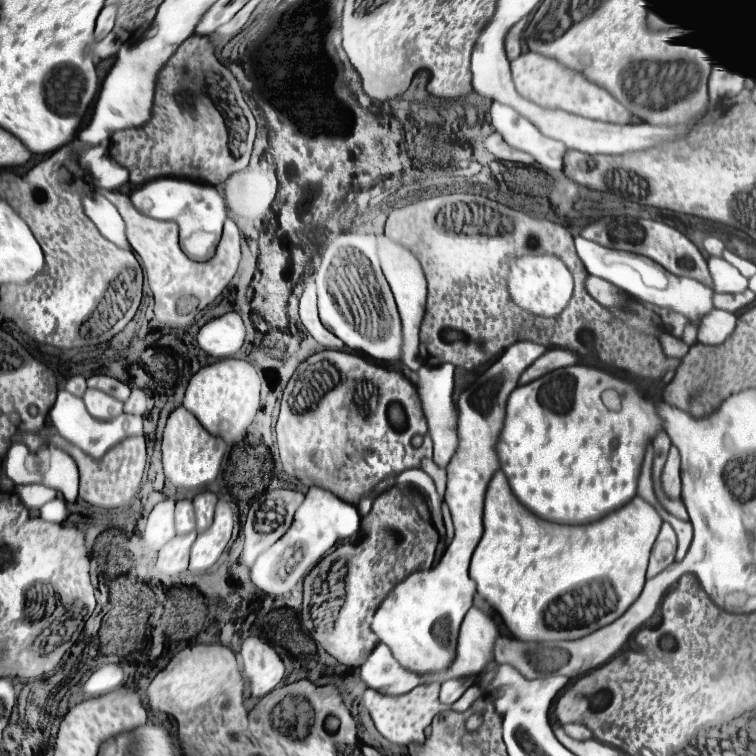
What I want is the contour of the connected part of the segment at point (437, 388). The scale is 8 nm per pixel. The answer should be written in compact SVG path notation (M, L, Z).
M442 364L436 368L422 366L418 372L418 396L422 402L422 410L428 422L428 434L434 442L434 462L442 468L448 466L452 456L456 454L458 448L458 432L456 432L456 410L452 395L454 390L454 366L452 364Z

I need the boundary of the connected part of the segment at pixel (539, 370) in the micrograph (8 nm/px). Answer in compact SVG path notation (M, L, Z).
M554 348L554 350L548 350L544 352L544 356L540 356L530 368L526 368L518 380L518 384L528 384L552 370L558 370L558 368L566 368L566 366L572 366L578 362L578 356L574 352L568 352L568 350L562 350L562 348Z

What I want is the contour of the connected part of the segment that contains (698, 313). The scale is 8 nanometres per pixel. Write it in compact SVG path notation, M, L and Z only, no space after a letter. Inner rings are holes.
M580 236L574 238L576 242L576 252L578 258L582 260L584 268L588 270L588 274L598 276L608 280L610 284L618 286L620 290L624 290L628 296L640 300L640 302L648 302L654 306L662 306L662 308L672 308L674 312L684 314L690 322L684 330L682 340L692 346L696 342L696 330L700 320L714 308L712 306L712 288L694 280L694 278L686 278L686 276L674 276L668 270L664 270L660 264L656 264L654 260L648 260L646 256L640 254L632 254L632 252L622 252L622 250L612 250L612 248L604 248L596 242L584 240ZM648 264L656 264L656 270L648 270Z

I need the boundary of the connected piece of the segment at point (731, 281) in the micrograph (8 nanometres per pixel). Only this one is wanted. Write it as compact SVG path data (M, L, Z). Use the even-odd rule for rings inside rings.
M708 258L708 268L714 282L714 292L738 294L748 288L748 280L724 258Z

